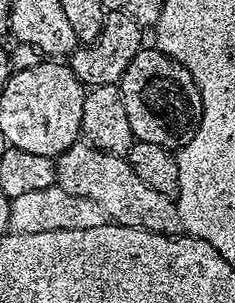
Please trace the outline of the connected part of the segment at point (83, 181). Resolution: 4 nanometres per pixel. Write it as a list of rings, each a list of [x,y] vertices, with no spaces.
[[[81,139],[55,158],[55,163],[56,184],[62,187],[62,191],[94,199],[94,203],[98,203],[98,207],[106,211],[109,222],[131,229],[145,229],[167,237],[179,237],[184,233],[182,215],[175,200],[162,195],[162,191],[154,191],[154,187],[149,187],[136,174],[134,167],[130,167],[127,157],[95,149],[93,145]]]

